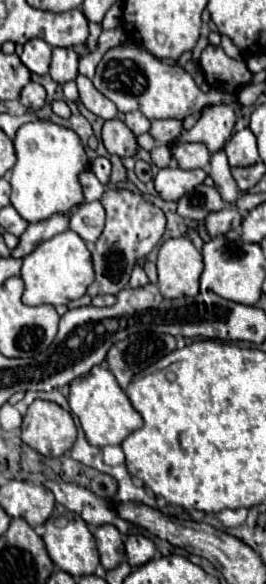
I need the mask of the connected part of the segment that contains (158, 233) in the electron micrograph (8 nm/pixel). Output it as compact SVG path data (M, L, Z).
M109 188L103 198L103 208L107 212L105 230L95 242L93 264L95 264L95 282L89 286L89 296L99 294L119 294L129 284L129 276L137 258L143 258L153 250L153 246L161 240L165 230L165 214L159 208L147 204L139 194L129 190Z

